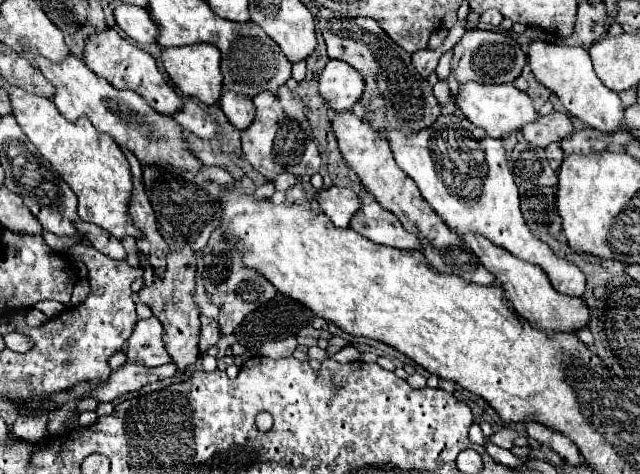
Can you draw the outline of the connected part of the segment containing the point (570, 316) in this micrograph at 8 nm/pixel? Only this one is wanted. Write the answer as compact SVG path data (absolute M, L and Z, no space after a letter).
M457 232L457 234L473 250L473 254L481 260L481 264L497 278L497 282L507 292L515 310L523 318L533 322L533 326L537 326L541 330L549 330L549 332L557 332L557 330L569 332L569 330L579 330L579 328L587 326L587 322L589 322L587 304L581 298L565 296L565 294L559 294L555 288L551 288L551 282L541 266L513 256L511 252L495 246L491 240L487 240L485 236L481 236L477 232Z

